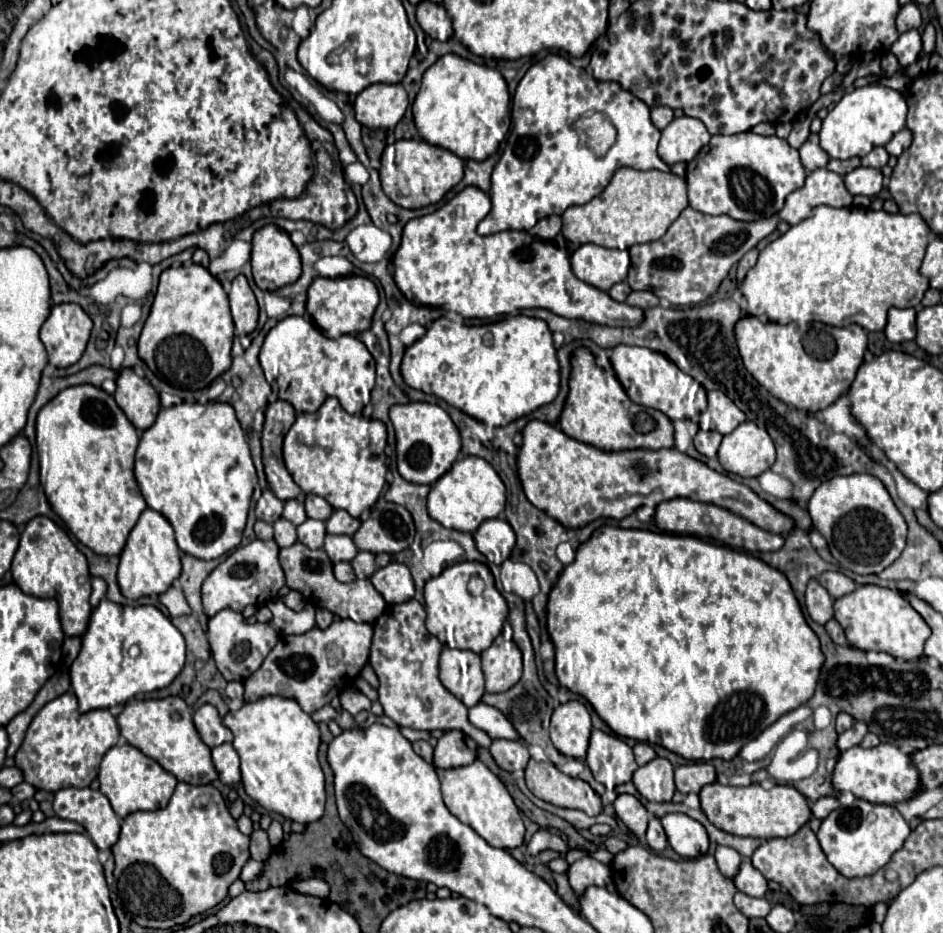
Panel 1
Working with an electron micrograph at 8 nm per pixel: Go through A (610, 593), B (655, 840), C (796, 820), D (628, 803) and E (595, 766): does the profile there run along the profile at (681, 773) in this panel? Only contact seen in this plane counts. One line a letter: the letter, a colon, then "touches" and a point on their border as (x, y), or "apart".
A: touches (699, 761)
B: apart
C: touches (706, 784)
D: apart
E: apart

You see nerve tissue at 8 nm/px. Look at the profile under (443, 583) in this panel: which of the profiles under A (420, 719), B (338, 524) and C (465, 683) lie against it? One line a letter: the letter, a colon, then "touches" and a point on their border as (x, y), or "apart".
A: touches (428, 630)
B: apart
C: touches (462, 649)

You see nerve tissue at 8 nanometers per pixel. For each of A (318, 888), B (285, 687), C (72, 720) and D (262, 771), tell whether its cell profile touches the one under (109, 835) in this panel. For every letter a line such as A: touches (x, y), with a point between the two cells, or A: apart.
A: apart
B: apart
C: touches (70, 786)
D: apart

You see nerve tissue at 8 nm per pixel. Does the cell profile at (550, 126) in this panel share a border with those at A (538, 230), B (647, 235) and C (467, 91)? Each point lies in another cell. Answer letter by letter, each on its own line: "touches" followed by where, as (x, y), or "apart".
A: touches (543, 217)
B: touches (609, 181)
C: touches (510, 118)

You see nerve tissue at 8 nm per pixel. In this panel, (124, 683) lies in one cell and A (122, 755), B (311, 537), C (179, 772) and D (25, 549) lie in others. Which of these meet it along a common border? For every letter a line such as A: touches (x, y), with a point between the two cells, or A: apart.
A: apart
B: apart
C: touches (131, 699)
D: touches (88, 623)

